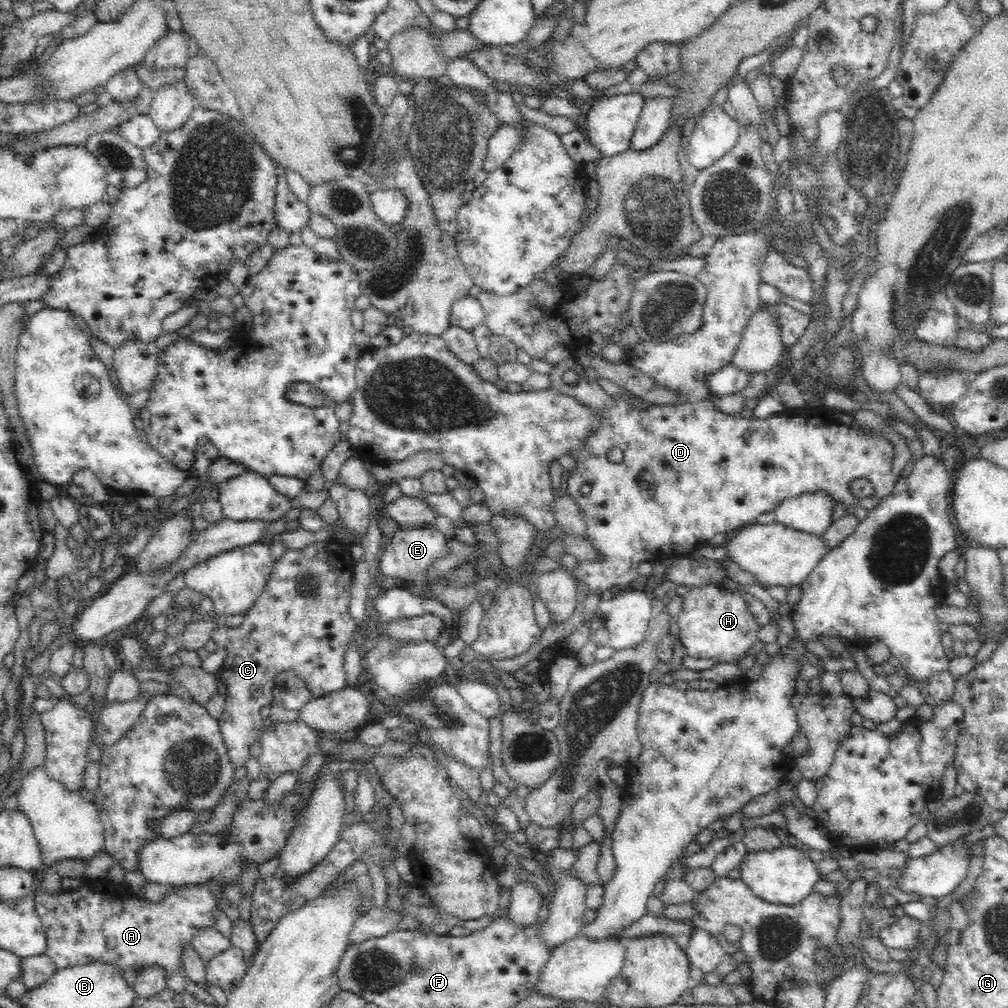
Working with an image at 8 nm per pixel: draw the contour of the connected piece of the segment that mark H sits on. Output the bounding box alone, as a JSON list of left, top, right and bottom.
[678,584,762,663]

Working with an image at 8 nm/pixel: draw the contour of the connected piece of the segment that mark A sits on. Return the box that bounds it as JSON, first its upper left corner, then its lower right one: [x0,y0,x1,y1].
[35,877,220,976]

